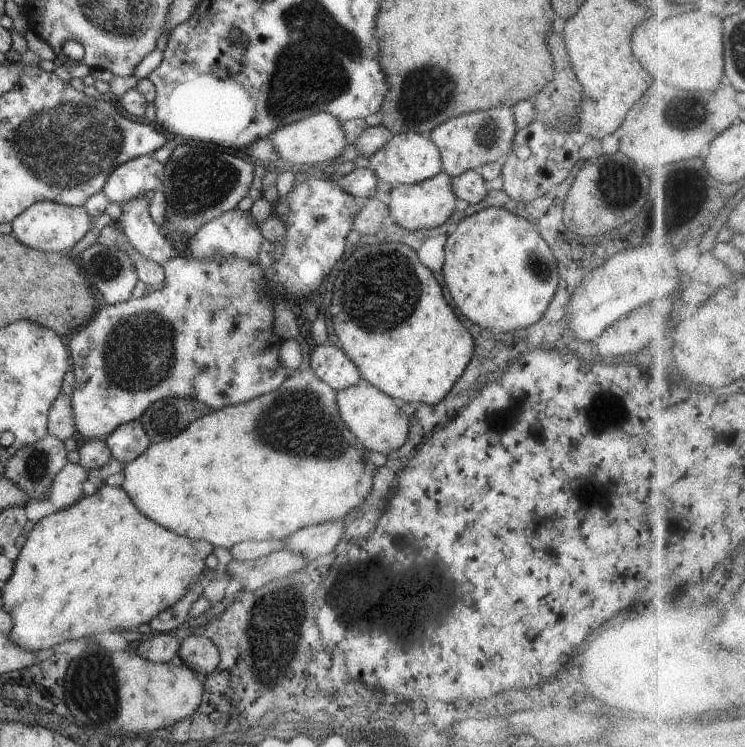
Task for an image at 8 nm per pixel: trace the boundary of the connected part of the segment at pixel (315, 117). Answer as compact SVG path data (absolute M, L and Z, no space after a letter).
M319 112L292 124L284 125L268 137L273 140L275 151L279 152L283 160L290 162L291 165L298 164L302 168L325 167L329 162L341 156L348 145L342 123L327 112Z

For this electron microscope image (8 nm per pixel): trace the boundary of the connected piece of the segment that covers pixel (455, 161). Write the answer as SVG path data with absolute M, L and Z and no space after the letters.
M501 106L454 117L438 125L428 136L439 148L443 171L449 177L455 177L470 169L479 170L481 166L490 162L502 162L504 156L511 151L516 133L513 109Z

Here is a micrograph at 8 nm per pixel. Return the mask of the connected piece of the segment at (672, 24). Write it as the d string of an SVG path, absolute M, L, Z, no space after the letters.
M698 8L672 10L680 12L680 16L670 20L644 20L632 33L631 47L633 55L647 70L653 82L666 82L687 91L716 91L725 81L726 45L724 17L704 13Z

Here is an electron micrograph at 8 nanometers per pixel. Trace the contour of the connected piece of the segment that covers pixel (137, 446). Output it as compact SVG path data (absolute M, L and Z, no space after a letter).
M139 420L122 423L105 441L113 458L125 465L136 460L152 443Z

